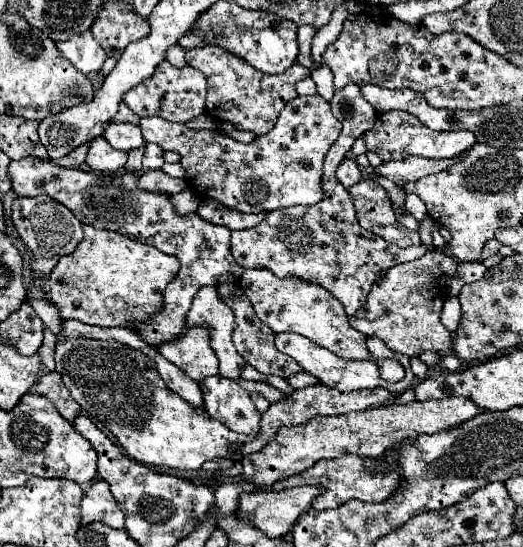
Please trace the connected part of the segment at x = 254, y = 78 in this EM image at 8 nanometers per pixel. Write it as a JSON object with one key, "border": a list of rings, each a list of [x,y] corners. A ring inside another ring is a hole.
{"border":[[[222,47],[190,49],[186,51],[186,61],[190,67],[200,69],[208,79],[206,113],[216,119],[232,121],[238,129],[248,129],[256,135],[264,135],[276,125],[282,107],[296,97],[294,83],[310,75],[310,71],[300,63],[294,63],[290,69],[286,69],[286,73],[280,75],[258,73],[258,69],[246,65],[242,57],[234,57],[232,53],[226,53],[226,49]]]}

